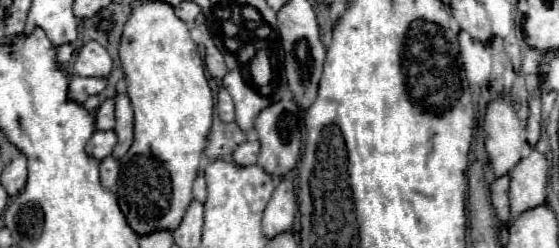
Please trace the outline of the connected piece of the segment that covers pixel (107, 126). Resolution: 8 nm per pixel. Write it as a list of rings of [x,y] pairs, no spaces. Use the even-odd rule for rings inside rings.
[[[114,98],[102,102],[96,110],[96,126],[98,130],[112,130],[114,128]]]

